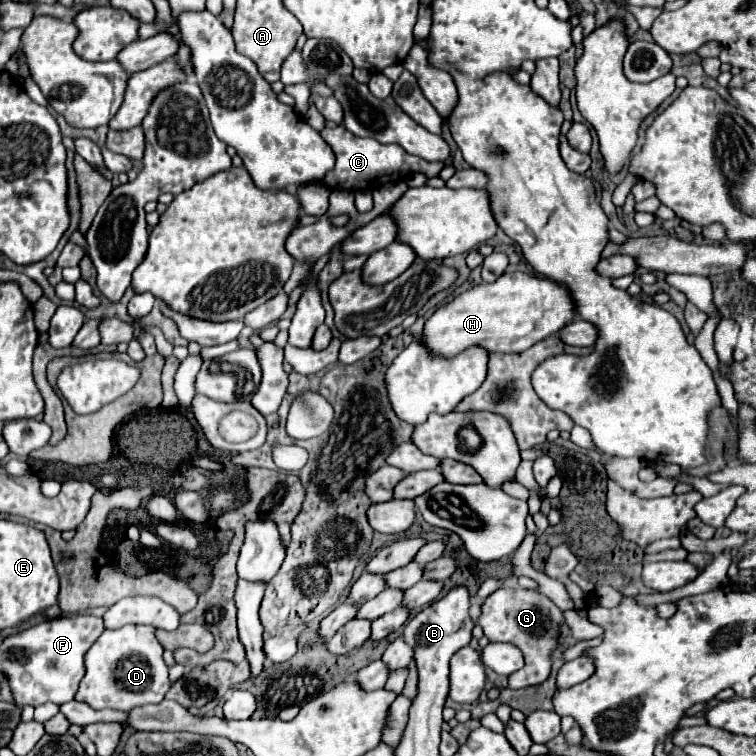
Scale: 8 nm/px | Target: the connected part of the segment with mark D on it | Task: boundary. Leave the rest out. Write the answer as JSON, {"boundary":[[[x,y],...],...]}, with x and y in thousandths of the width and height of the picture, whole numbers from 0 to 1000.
{"boundary":[[[169,825],[159,833],[138,833],[111,868],[114,892],[101,915],[101,926],[124,939],[172,939],[188,931],[206,931],[225,913],[222,881],[214,873],[214,852],[204,841],[201,828]]]}

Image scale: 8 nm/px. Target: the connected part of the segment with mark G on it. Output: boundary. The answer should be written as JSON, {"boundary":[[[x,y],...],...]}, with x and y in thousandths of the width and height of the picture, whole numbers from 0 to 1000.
{"boundary":[[[661,778],[640,794],[632,825],[638,828],[643,844],[648,849],[683,852],[690,860],[693,873],[696,873],[696,881],[690,886],[683,886],[683,892],[672,897],[675,910],[696,910],[696,907],[717,905],[725,897],[728,881],[730,881],[728,865],[735,857],[738,828],[743,820],[746,820],[743,807],[722,788],[712,786],[709,780]]]}

